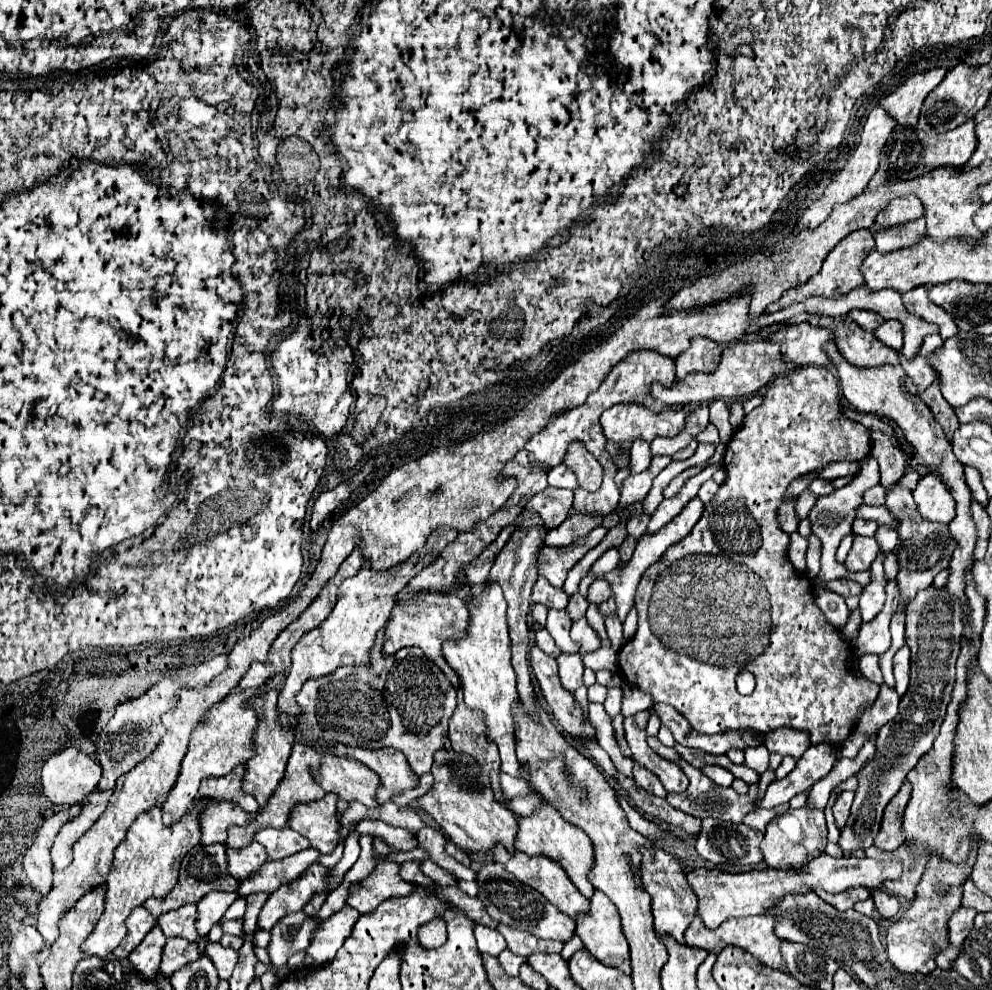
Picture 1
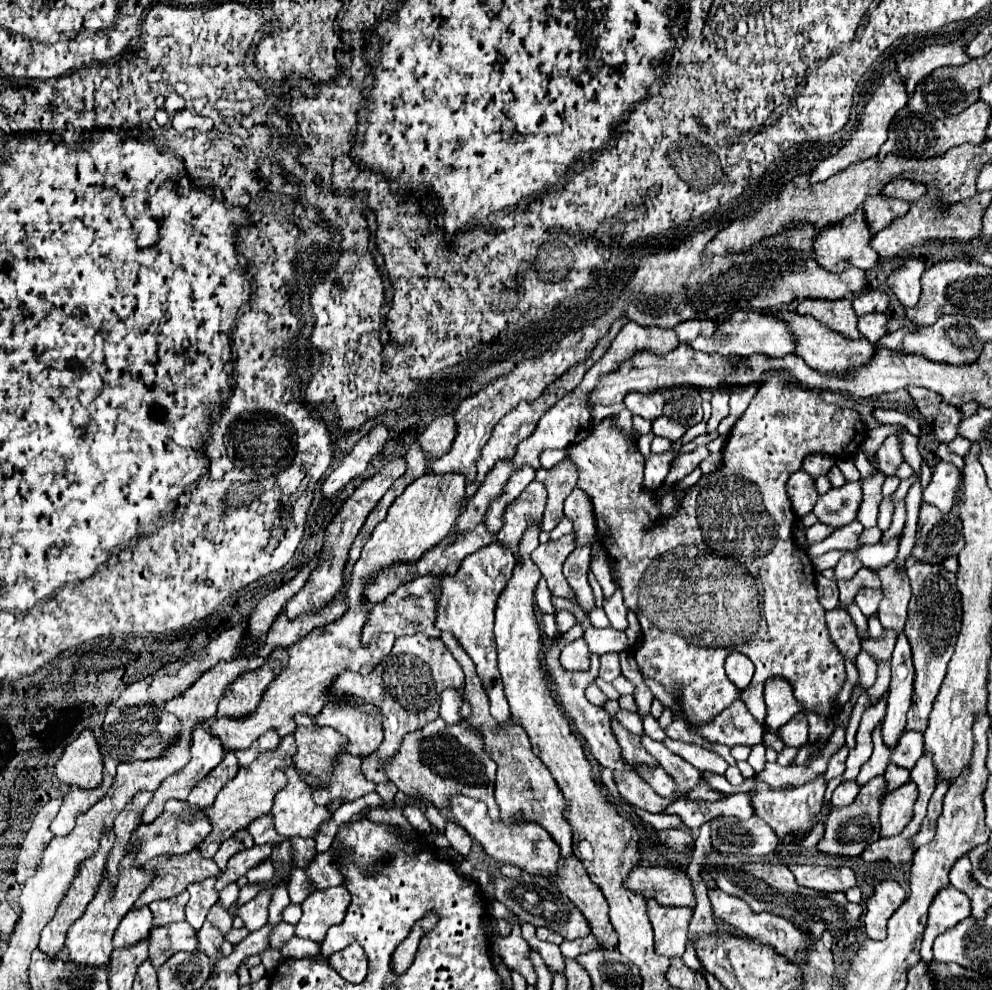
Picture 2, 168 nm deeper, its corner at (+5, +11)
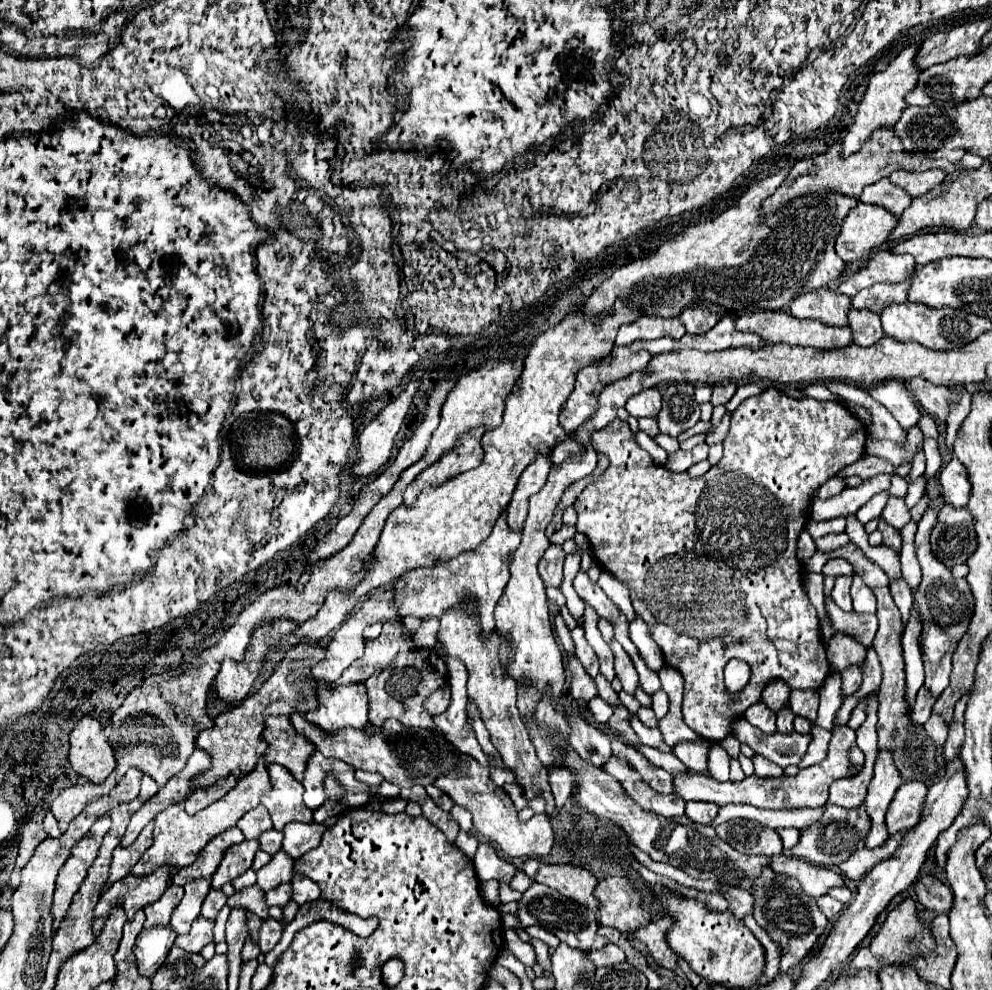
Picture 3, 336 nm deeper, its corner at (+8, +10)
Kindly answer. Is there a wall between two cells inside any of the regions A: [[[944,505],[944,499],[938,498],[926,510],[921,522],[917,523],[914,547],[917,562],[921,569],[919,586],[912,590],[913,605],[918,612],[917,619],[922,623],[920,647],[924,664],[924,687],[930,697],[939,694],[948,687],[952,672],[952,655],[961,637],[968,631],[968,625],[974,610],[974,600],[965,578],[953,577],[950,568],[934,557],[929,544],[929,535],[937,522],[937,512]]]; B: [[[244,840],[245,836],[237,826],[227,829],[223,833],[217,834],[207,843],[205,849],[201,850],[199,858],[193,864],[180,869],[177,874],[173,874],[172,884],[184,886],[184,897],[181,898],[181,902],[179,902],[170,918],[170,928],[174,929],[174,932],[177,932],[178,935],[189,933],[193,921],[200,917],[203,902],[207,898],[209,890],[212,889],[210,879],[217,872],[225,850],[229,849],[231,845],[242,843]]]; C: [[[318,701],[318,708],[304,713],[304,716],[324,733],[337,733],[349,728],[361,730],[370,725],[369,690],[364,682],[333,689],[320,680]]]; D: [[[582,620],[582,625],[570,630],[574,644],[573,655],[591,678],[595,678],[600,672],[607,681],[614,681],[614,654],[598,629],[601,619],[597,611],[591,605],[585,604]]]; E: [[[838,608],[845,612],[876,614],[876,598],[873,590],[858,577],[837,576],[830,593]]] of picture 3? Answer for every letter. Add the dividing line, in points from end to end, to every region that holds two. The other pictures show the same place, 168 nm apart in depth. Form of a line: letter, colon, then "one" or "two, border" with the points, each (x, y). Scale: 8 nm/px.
A: one
B: two, border (209, 880), (197, 878), (189, 880), (183, 885)
C: one
D: two, border (581, 625), (584, 639), (598, 658), (598, 669), (600, 671)
E: two, border (853, 577), (849, 588), (852, 611)

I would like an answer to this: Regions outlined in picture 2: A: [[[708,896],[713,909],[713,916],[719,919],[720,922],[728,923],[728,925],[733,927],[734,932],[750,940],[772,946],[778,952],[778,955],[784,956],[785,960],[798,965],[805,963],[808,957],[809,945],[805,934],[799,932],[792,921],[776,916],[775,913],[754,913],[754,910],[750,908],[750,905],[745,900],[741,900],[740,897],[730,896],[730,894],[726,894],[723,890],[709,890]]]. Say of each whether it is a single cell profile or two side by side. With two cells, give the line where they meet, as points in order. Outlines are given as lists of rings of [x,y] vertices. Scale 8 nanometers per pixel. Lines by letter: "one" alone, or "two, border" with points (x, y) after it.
A: one

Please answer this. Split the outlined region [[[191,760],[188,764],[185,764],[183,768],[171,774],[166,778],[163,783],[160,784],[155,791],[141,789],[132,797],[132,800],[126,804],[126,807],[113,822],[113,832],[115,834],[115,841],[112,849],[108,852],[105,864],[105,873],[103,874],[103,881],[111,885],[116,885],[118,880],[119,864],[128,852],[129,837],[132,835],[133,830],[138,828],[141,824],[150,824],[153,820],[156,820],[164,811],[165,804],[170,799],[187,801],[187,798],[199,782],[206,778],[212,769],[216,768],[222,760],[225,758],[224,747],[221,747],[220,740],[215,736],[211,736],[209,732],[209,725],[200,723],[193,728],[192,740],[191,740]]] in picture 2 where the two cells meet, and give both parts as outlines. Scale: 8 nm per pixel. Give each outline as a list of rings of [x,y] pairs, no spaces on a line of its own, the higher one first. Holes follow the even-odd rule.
[[[200,723],[193,728],[190,751],[191,760],[188,761],[188,764],[185,764],[185,766],[178,770],[178,772],[175,772],[175,774],[168,776],[168,778],[160,784],[158,789],[154,791],[152,801],[144,807],[144,811],[140,815],[141,824],[150,824],[150,822],[156,820],[161,812],[164,811],[165,804],[168,800],[187,801],[192,789],[195,788],[202,779],[206,778],[212,769],[216,768],[225,758],[224,747],[221,747],[219,739],[211,736],[209,725],[205,723]]]
[[[141,789],[132,797],[132,800],[126,804],[126,807],[113,822],[113,832],[115,841],[112,849],[108,852],[105,864],[105,873],[103,881],[111,885],[116,885],[118,880],[119,864],[128,852],[129,837],[133,830],[140,826],[140,815],[144,811],[144,807],[152,801],[154,791]]]

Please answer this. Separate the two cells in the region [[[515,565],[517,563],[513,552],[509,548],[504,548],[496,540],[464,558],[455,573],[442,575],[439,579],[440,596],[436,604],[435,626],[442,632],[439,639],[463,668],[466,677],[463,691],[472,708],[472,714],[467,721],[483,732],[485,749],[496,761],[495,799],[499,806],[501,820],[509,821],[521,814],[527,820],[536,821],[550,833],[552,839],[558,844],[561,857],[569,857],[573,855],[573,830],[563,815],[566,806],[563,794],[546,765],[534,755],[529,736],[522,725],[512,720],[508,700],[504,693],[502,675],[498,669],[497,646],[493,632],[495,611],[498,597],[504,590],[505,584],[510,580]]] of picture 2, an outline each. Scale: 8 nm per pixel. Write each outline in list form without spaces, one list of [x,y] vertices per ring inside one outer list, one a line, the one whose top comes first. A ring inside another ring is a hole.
[[[494,540],[470,556],[464,558],[460,567],[451,575],[439,579],[440,596],[436,604],[435,626],[443,632],[450,632],[458,639],[465,654],[473,660],[477,674],[480,675],[484,691],[488,694],[490,713],[501,725],[510,717],[510,707],[504,693],[502,675],[498,669],[497,646],[494,637],[494,621],[497,600],[510,580],[517,565],[514,554]]]
[[[443,632],[439,639],[463,668],[466,677],[463,691],[472,708],[472,714],[467,721],[483,732],[485,749],[496,761],[495,799],[499,806],[501,820],[509,821],[521,814],[527,820],[536,821],[558,844],[561,857],[572,856],[573,830],[563,815],[566,806],[563,794],[546,765],[534,755],[528,734],[519,722],[512,720],[512,717],[504,725],[493,718],[490,713],[488,694],[484,691],[484,685],[480,675],[477,674],[473,660],[469,659],[464,648],[458,643],[458,639],[450,632]]]

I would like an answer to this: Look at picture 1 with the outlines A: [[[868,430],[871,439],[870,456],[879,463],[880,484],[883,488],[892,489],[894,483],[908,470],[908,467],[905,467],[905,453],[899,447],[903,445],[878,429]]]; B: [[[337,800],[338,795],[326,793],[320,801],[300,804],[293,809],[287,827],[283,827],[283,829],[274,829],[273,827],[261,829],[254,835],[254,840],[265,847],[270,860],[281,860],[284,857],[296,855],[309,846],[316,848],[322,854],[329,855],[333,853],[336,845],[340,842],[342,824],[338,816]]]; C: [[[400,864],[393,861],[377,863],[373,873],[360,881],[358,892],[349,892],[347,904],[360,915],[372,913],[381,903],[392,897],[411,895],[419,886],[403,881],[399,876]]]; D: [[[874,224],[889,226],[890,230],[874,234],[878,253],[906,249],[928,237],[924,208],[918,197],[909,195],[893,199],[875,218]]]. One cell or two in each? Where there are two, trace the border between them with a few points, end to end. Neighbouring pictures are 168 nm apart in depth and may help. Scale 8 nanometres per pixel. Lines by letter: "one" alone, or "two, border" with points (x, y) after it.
A: one
B: two, border (288, 826), (304, 836), (310, 845)
C: one
D: two, border (923, 217), (920, 216), (912, 221), (894, 225), (891, 228)

